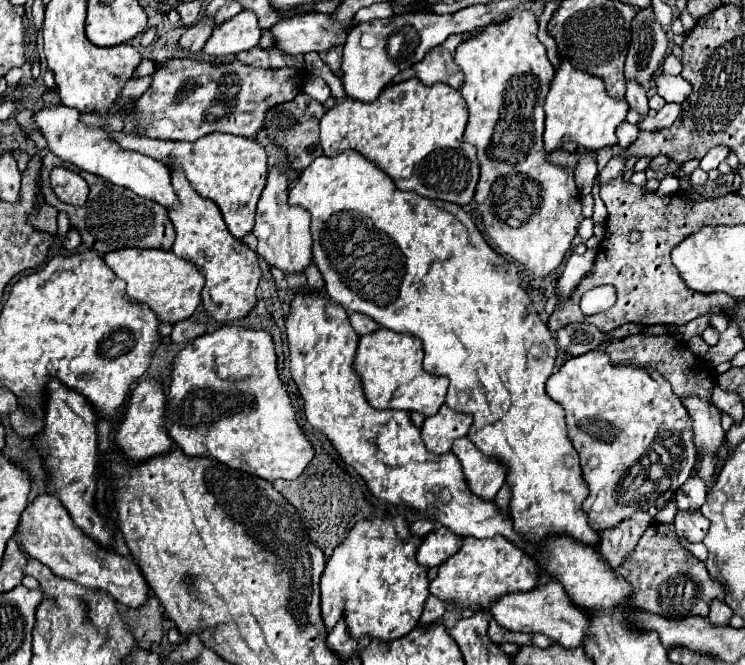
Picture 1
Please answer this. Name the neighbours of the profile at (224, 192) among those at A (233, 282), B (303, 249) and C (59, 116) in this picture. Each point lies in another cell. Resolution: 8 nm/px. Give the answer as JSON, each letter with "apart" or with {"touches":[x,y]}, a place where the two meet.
{"A":{"touches":[207,199]},"B":{"touches":[258,199]},"C":{"touches":[162,163]}}

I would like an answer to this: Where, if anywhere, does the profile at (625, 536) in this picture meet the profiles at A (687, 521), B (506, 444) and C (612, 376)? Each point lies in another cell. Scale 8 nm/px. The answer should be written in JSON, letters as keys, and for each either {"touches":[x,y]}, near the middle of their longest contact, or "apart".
{"A":"apart","B":{"touches":[600,541]},"C":{"touches":[623,519]}}

